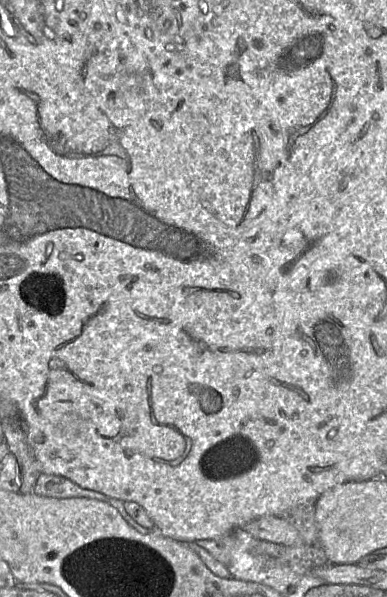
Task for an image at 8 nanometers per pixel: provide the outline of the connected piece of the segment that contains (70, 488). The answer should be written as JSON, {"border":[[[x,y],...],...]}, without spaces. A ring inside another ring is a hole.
{"border":[[[41,473],[34,486],[34,492],[53,498],[84,497],[109,503],[109,496],[94,490],[82,488],[60,475]]]}

